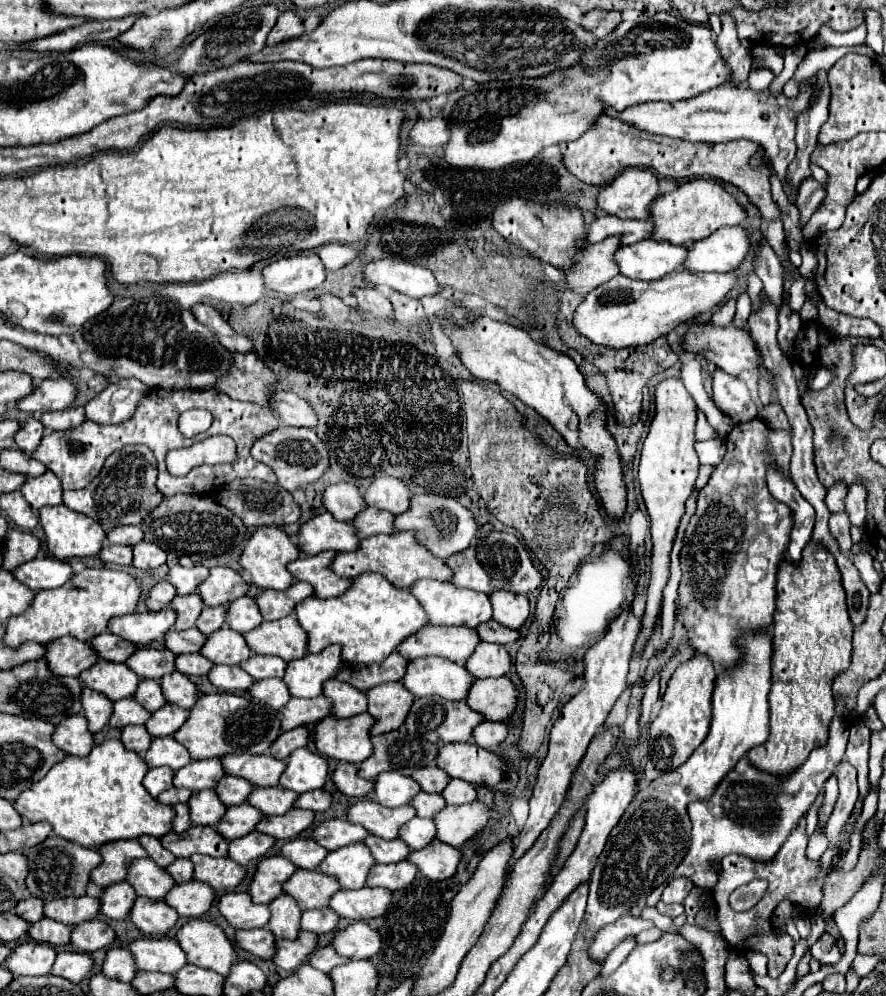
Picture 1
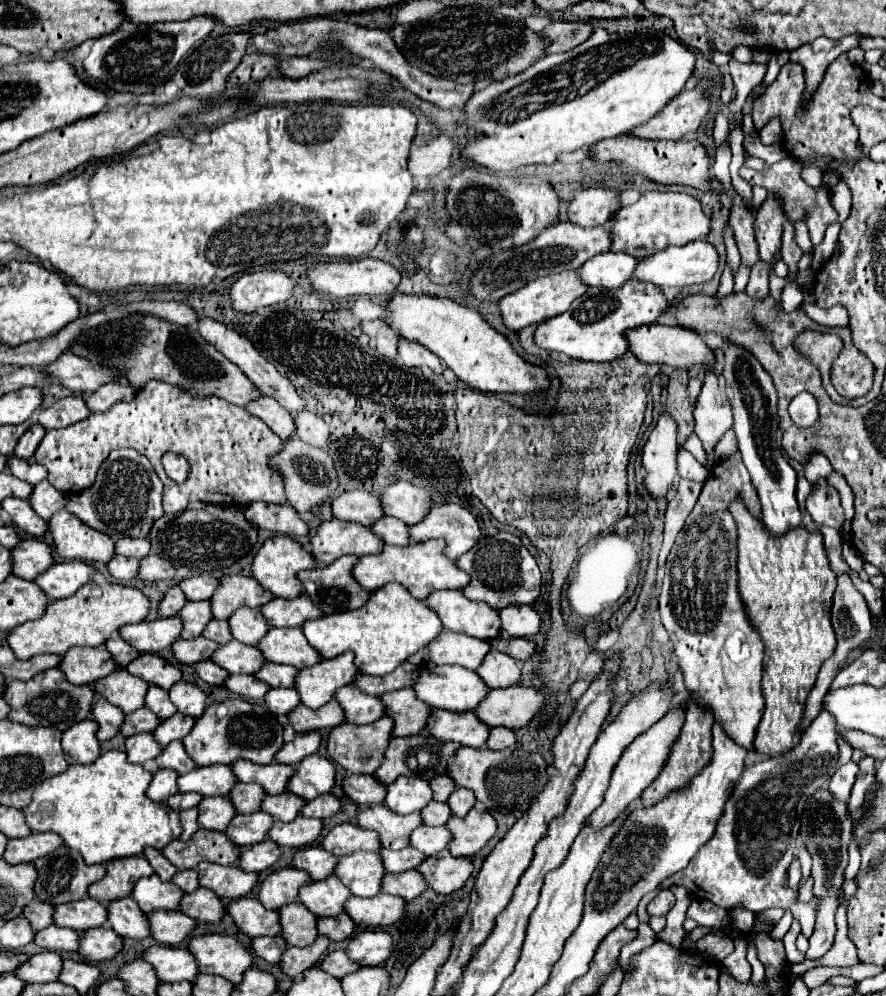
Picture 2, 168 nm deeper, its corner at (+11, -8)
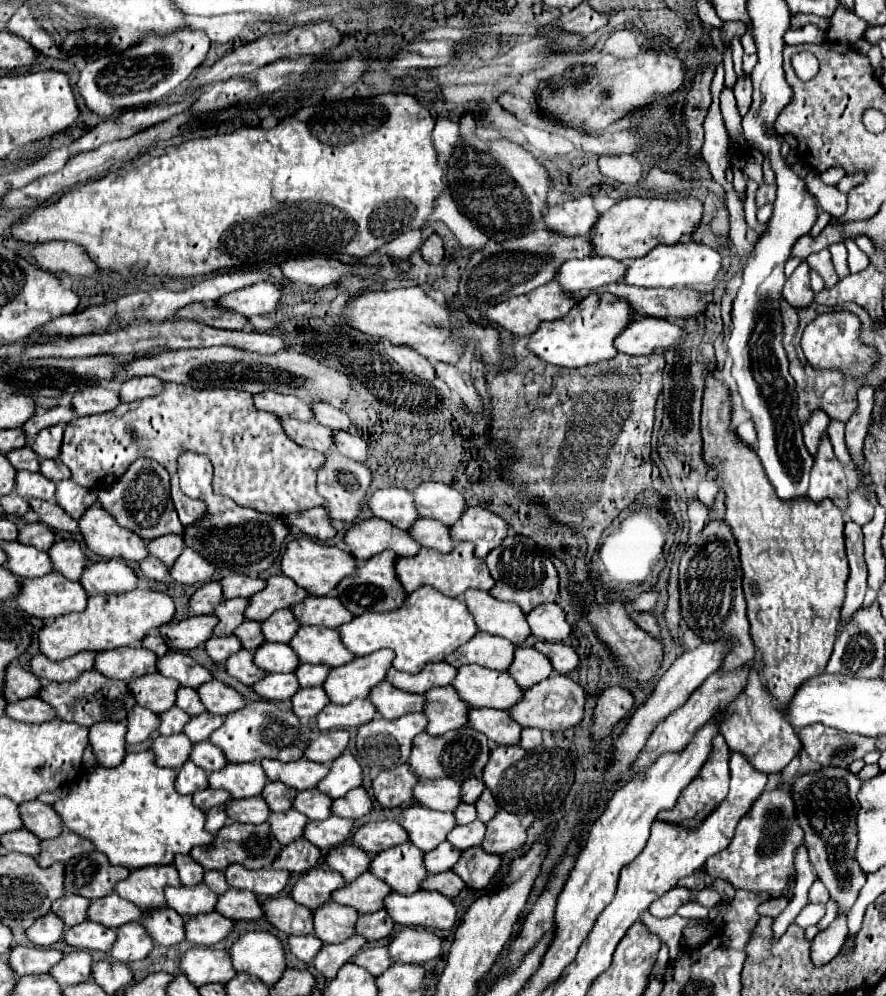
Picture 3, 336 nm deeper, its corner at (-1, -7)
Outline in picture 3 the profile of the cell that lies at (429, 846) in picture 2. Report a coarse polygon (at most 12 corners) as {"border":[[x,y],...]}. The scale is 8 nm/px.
{"border":[[474,821],[450,831],[448,841],[458,849],[478,847],[486,825]]}

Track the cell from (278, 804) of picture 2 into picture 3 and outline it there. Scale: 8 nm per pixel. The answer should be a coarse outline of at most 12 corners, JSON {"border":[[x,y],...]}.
{"border":[[318,789],[298,793],[294,809],[328,819],[332,799]]}

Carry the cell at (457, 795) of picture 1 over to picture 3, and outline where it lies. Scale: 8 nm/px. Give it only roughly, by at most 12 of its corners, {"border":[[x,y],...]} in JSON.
{"border":[[488,789],[478,799],[478,819],[488,823],[500,811]]}

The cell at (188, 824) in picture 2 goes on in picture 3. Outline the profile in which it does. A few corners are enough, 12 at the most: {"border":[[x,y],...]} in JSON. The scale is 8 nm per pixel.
{"border":[[226,805],[208,809],[206,829],[218,833],[228,821]]}

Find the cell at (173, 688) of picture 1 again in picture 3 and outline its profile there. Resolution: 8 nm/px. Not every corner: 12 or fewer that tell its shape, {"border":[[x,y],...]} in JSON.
{"border":[[222,681],[198,687],[206,709],[228,715],[226,709],[242,709],[246,699]]}

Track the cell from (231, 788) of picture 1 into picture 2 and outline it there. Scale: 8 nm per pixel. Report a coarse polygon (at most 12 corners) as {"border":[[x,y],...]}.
{"border":[[236,782],[228,800],[238,814],[260,810],[262,788]]}

